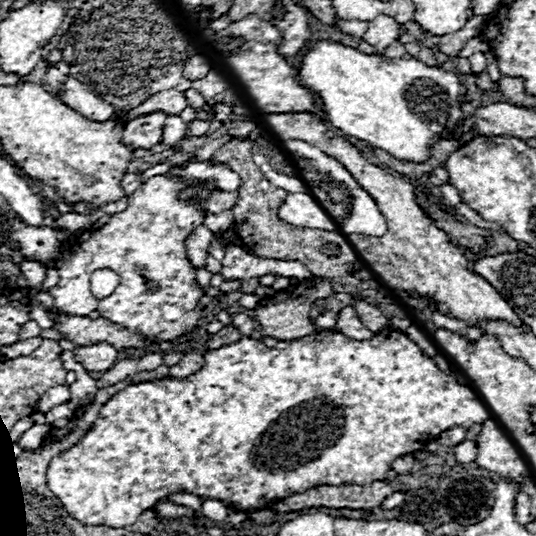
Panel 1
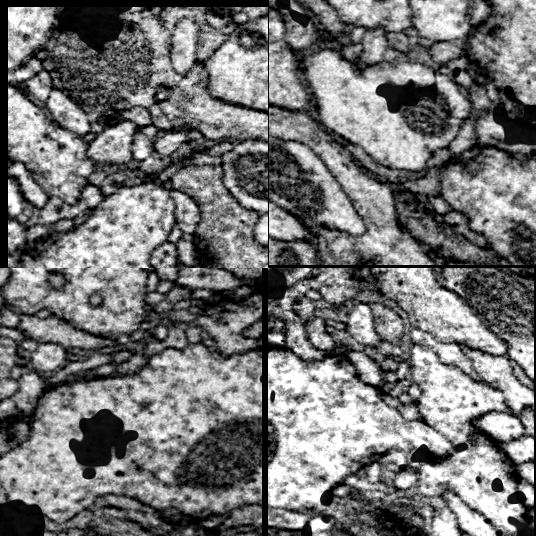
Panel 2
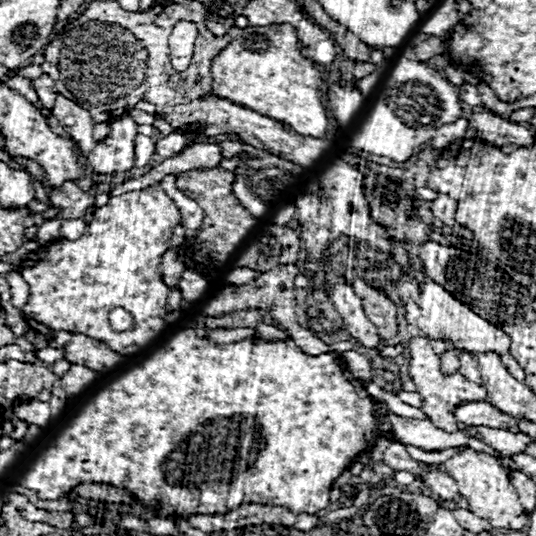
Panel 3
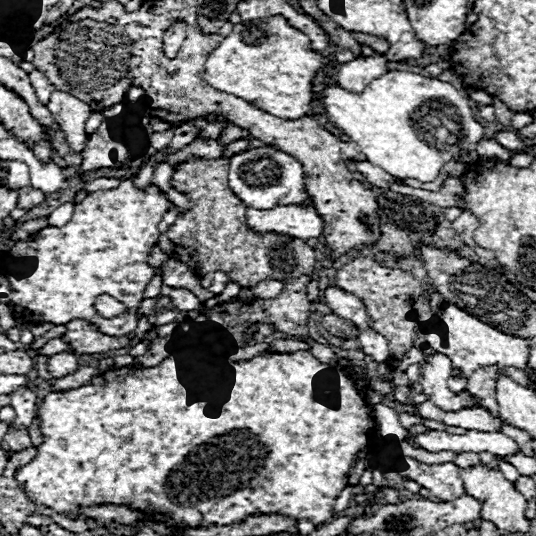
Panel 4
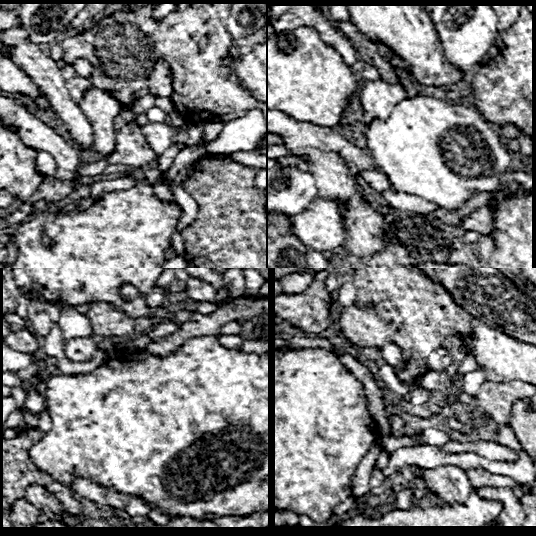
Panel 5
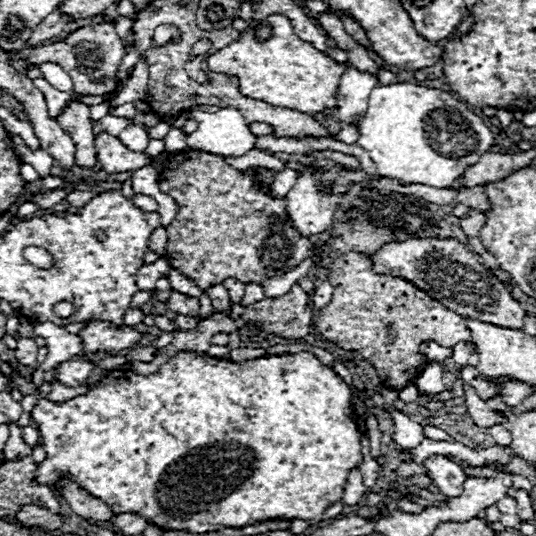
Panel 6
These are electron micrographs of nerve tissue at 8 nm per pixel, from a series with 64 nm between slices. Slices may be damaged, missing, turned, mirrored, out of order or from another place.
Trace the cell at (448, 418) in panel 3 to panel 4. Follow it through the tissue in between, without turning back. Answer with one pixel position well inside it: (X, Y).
(436, 374)

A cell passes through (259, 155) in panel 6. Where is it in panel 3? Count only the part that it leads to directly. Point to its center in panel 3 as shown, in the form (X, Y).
(202, 156)

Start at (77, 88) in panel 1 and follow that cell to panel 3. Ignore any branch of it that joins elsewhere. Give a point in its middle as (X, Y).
(78, 121)

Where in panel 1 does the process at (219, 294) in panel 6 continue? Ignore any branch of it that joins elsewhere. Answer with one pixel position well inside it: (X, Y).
(239, 264)

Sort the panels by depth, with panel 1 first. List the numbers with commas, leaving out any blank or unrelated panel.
1, 2, 3, 4, 5, 6

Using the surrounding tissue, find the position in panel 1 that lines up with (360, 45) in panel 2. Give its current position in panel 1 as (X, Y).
(366, 44)

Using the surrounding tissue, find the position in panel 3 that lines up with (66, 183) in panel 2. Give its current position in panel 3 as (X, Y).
(69, 187)

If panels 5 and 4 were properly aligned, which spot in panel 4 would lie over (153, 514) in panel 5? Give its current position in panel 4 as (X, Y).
(152, 528)

